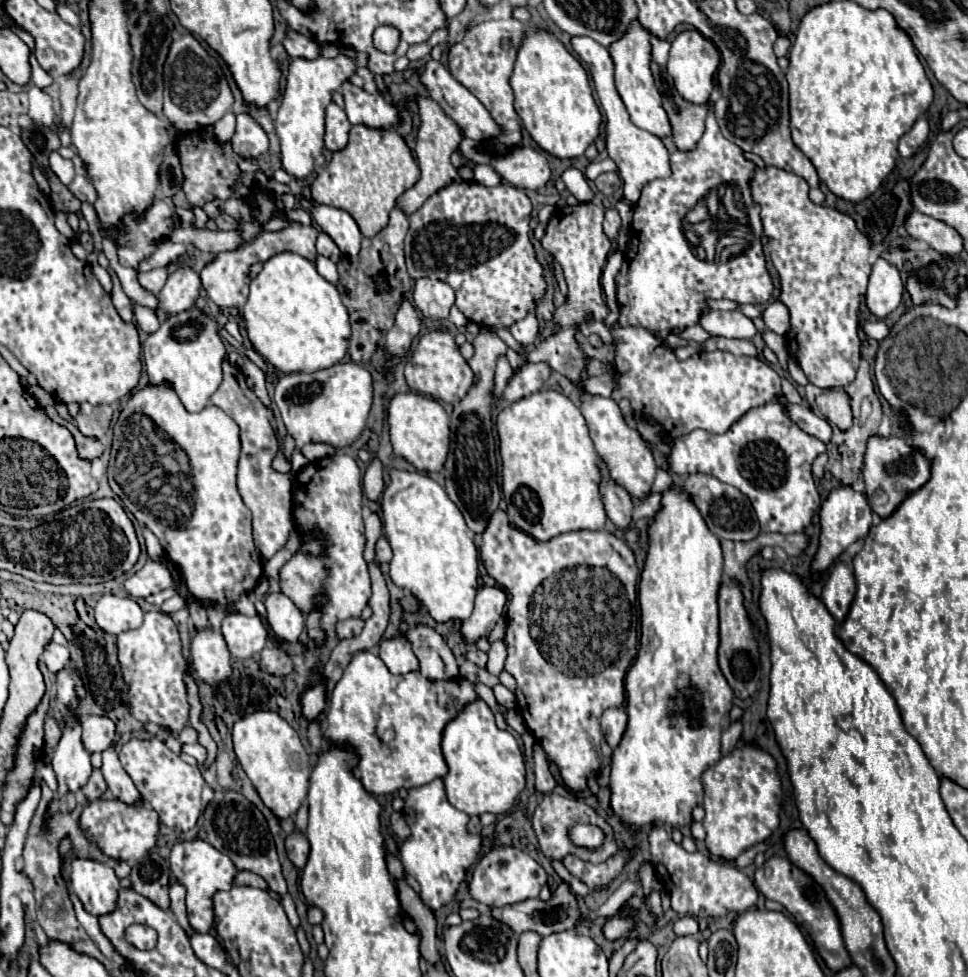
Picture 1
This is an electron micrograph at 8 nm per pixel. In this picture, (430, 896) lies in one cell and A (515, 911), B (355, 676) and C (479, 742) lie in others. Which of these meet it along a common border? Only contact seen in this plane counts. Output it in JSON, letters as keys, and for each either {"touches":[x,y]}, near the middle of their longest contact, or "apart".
{"A":"apart","B":{"touches":[425,783]},"C":{"touches":[450,802]}}

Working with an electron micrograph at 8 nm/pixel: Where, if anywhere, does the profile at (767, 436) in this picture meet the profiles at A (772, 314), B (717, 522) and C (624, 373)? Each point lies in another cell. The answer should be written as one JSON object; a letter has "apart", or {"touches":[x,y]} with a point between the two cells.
{"A":"apart","B":{"touches":[733,486]},"C":{"touches":[730,426]}}

